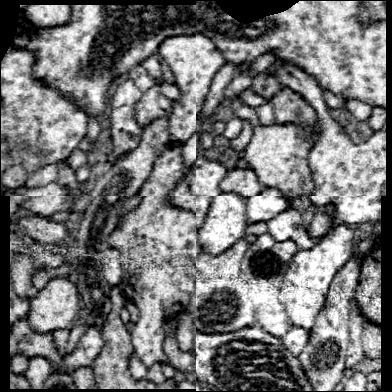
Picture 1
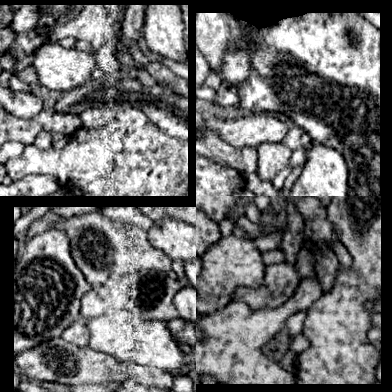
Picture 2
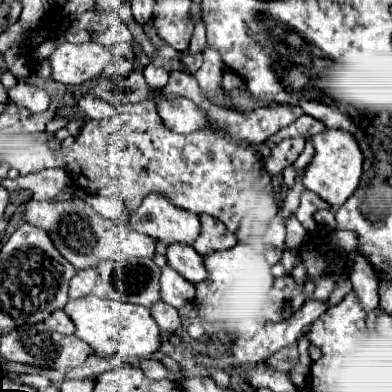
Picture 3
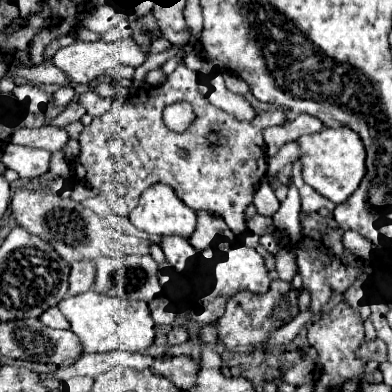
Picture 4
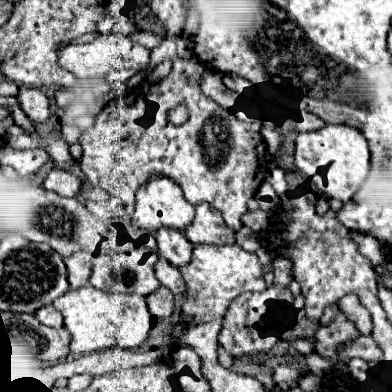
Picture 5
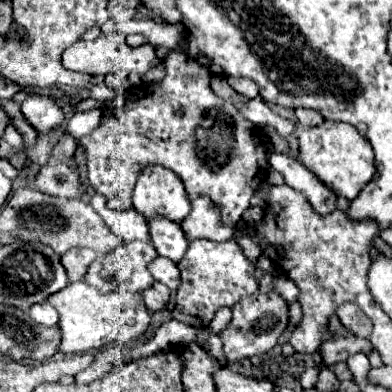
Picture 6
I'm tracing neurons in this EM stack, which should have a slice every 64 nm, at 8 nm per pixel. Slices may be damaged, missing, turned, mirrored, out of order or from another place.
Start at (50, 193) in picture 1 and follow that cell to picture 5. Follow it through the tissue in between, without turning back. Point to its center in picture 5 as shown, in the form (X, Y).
(168, 2)

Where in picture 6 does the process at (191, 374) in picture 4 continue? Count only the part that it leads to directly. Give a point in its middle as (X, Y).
(198, 366)

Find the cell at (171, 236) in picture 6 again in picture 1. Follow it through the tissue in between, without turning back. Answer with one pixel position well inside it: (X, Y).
(263, 205)

